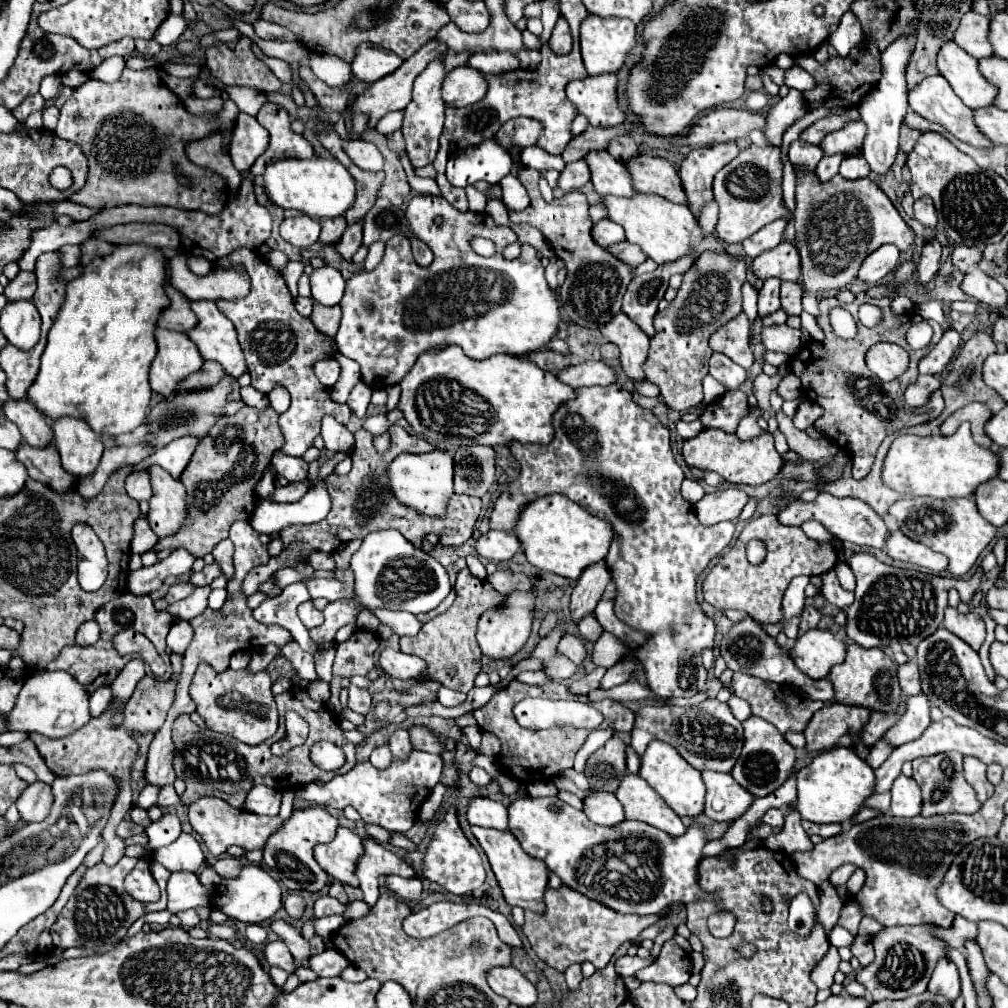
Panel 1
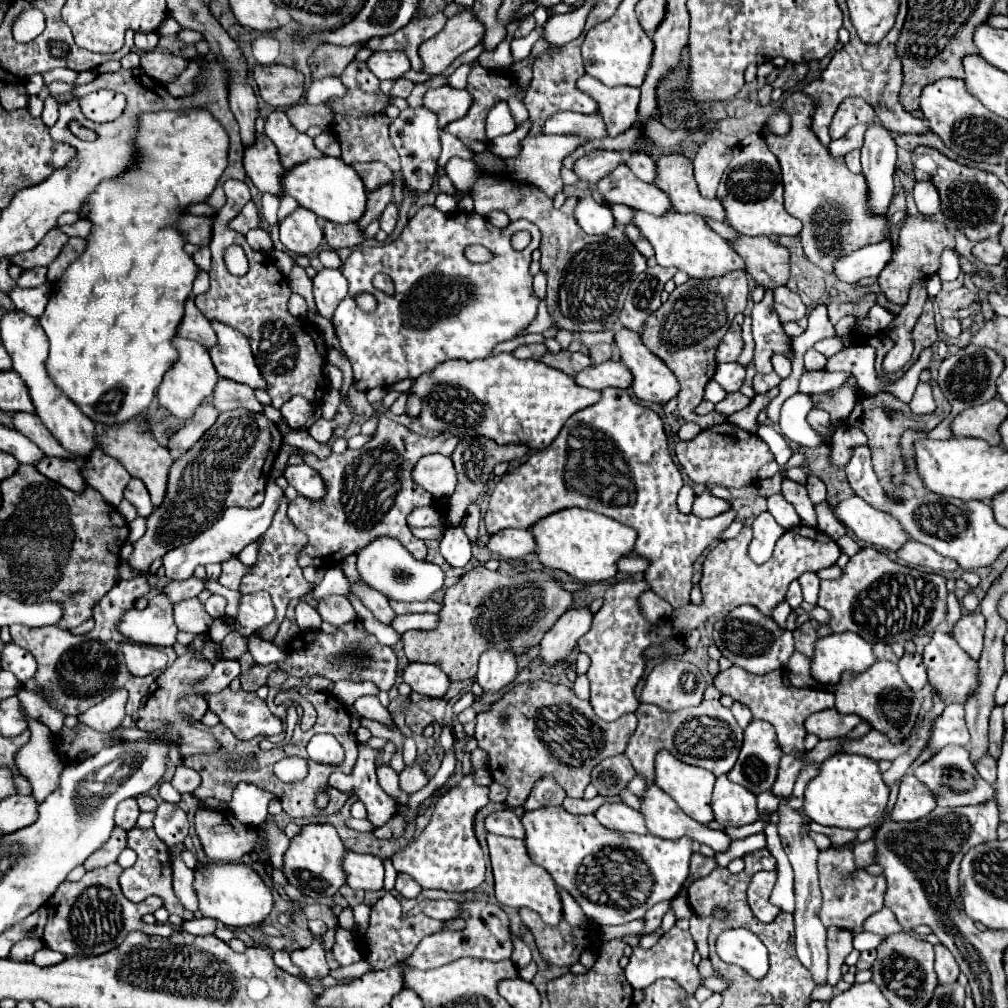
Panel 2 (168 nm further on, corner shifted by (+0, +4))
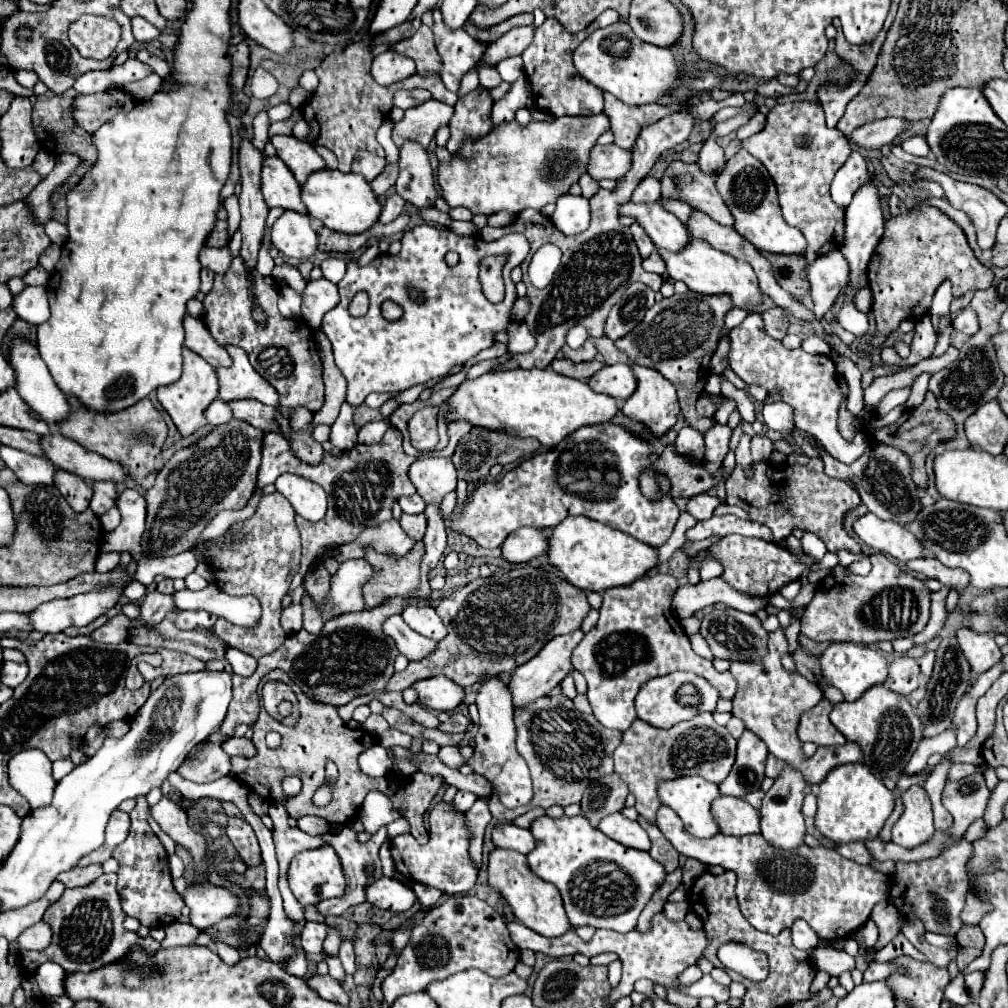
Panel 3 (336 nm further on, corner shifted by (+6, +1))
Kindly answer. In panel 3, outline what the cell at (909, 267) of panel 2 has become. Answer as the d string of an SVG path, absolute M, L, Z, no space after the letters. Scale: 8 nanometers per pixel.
M918 205L918 209L906 215L888 219L884 237L868 265L868 283L874 299L872 311L878 325L872 345L880 347L886 335L898 329L902 319L920 319L928 313L932 295L944 279L952 281L952 293L960 297L966 291L988 289L994 273L974 257L962 229L936 207Z

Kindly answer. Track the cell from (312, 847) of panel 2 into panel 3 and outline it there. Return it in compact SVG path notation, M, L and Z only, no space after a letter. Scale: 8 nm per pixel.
M330 845L300 851L288 867L288 883L302 905L344 895L344 873Z

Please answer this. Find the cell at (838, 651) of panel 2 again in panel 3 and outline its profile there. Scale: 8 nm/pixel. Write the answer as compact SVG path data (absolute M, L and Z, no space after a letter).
M846 641L830 643L830 647L820 657L820 669L822 669L822 679L840 689L846 701L856 701L866 689L884 683L888 677L888 661L878 651L866 645L856 645Z

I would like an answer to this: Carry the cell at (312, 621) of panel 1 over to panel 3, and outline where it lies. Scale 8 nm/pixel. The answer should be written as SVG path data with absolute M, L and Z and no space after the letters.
M288 605L286 609L282 609L280 623L288 635L300 631L302 629L302 605Z

